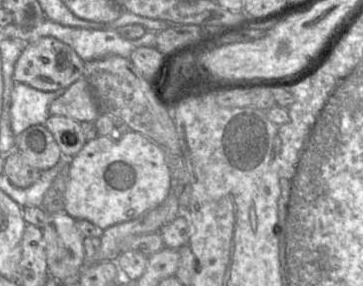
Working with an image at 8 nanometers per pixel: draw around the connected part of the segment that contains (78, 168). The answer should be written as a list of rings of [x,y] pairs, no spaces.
[[[127,131],[116,136],[97,136],[87,141],[68,165],[68,182],[64,193],[64,211],[72,218],[91,222],[101,231],[115,224],[134,220],[159,207],[172,190],[172,177],[163,149],[148,137]]]

